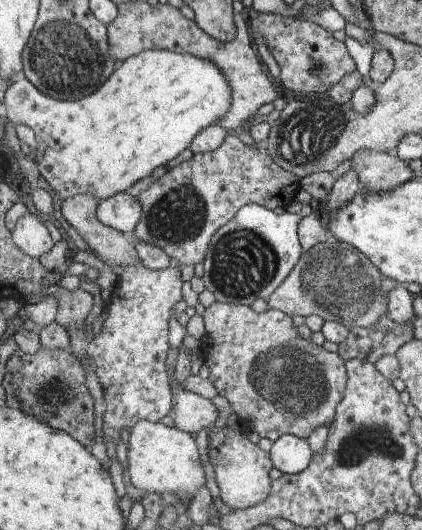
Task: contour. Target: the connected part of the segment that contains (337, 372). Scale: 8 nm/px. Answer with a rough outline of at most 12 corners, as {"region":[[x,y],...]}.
{"region":[[278,309],[203,312],[209,378],[274,443],[336,418],[348,369]]}

